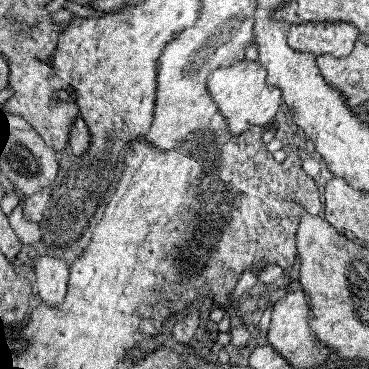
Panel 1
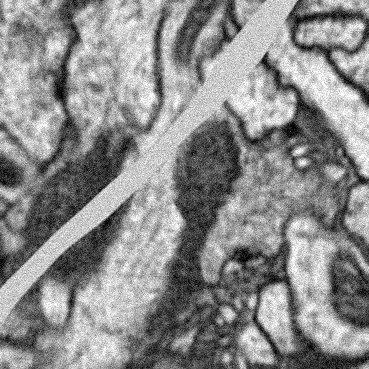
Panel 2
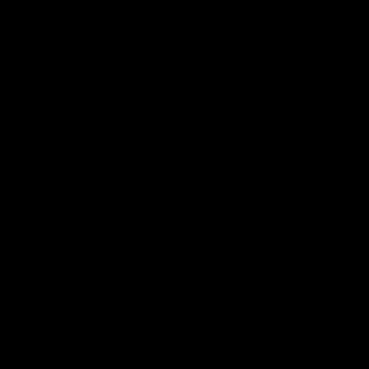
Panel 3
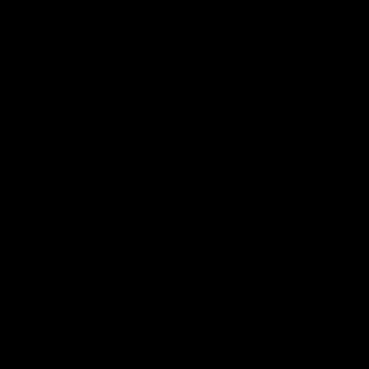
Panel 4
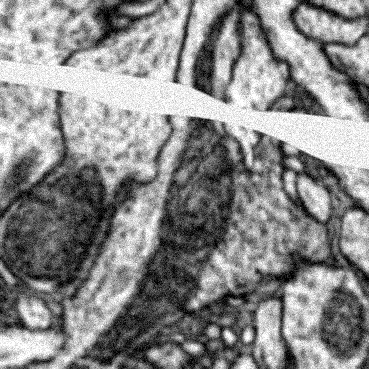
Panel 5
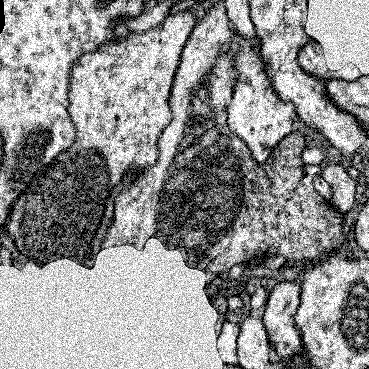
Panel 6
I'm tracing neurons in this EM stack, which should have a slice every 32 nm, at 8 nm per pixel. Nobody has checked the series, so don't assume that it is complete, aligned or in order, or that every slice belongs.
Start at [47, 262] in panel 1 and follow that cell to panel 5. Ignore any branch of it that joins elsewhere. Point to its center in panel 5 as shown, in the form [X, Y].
[35, 314]

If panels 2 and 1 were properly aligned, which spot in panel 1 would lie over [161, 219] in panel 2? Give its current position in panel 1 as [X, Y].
[152, 200]

